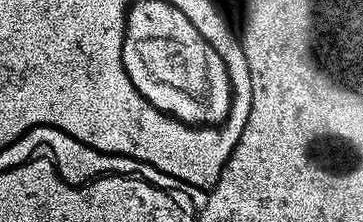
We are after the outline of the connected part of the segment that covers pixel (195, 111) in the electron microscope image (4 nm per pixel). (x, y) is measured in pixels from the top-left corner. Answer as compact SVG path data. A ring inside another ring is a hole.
M216 50L212 51L212 56L208 56L208 68L188 68L188 72L208 72L208 84L216 80L216 88L196 88L196 84L192 84L192 88L172 88L172 84L168 84L168 76L148 76L148 68L144 68L144 60L140 60L140 64L124 64L124 69L135 88L147 101L150 101L156 109L169 113L184 124L218 126L228 117L233 100L232 80ZM220 76L224 76L224 100L220 100Z

